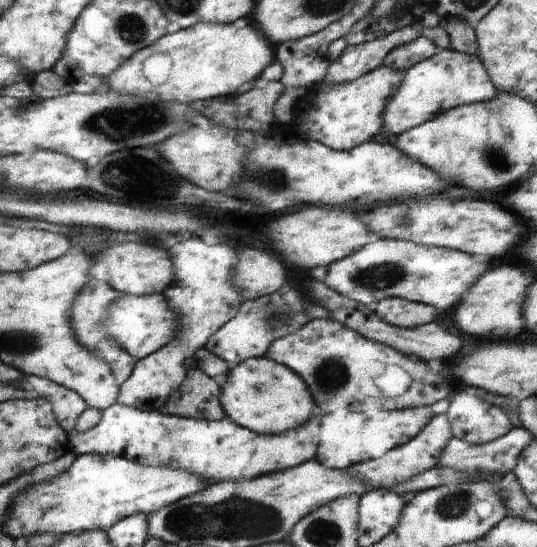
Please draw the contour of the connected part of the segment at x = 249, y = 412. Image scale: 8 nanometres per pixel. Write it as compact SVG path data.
M251 357L231 367L221 384L226 415L241 427L263 435L281 435L309 422L316 403L302 377L271 358Z

